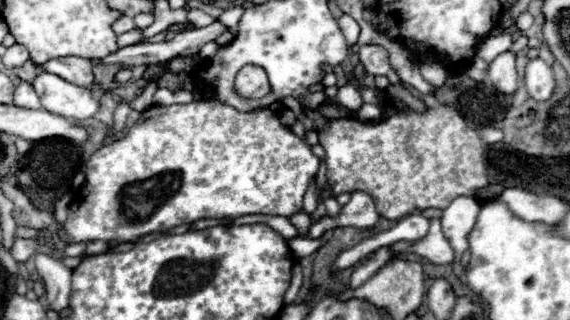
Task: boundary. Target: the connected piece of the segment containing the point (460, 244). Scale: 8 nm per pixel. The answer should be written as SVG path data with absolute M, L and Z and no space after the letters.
M460 196L442 214L442 230L456 252L456 262L468 250L466 232L470 232L470 228L474 226L478 212L480 212L480 202L476 198Z

